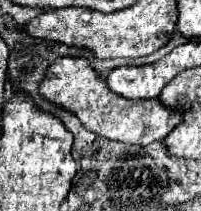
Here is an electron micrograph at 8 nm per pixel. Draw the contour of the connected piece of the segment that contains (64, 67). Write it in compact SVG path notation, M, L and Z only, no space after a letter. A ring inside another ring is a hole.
M59 57L55 63L47 69L45 79L41 83L41 93L65 107L71 109L81 123L107 139L123 141L123 143L137 143L137 145L149 145L153 141L165 139L183 119L183 115L161 103L161 99L127 99L121 95L115 95L107 81L99 77L99 73L87 63L85 57Z

